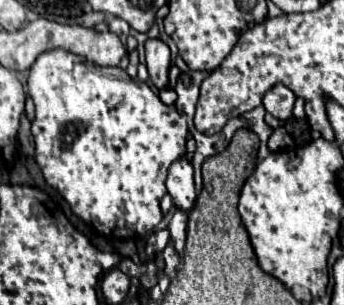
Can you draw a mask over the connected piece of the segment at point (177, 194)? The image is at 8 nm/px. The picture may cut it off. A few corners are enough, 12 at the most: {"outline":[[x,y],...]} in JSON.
{"outline":[[192,163],[170,167],[166,187],[174,205],[190,211],[196,199]]}

